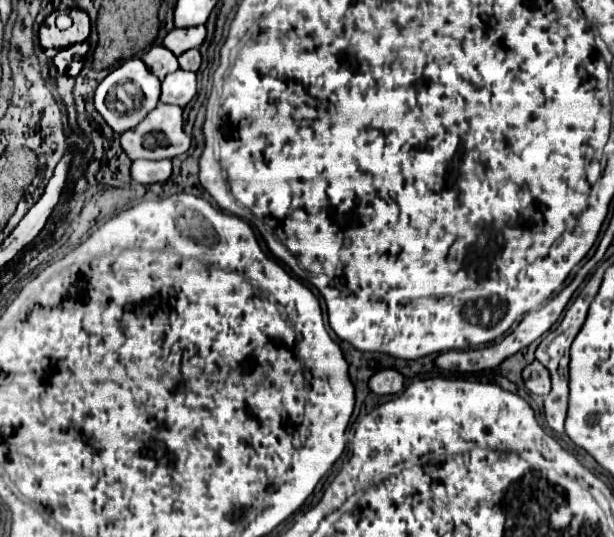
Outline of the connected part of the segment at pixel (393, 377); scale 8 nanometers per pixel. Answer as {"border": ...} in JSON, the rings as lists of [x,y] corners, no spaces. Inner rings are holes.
{"border":[[[378,369],[370,377],[370,389],[376,395],[396,395],[404,389],[404,375],[396,369]]]}

